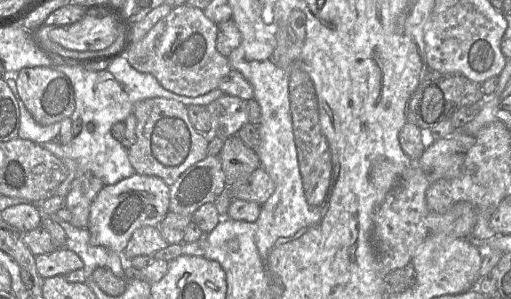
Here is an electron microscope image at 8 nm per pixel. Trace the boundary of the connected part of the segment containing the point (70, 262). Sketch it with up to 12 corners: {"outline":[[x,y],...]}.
{"outline":[[67,247],[35,256],[43,278],[83,269],[81,258]]}

